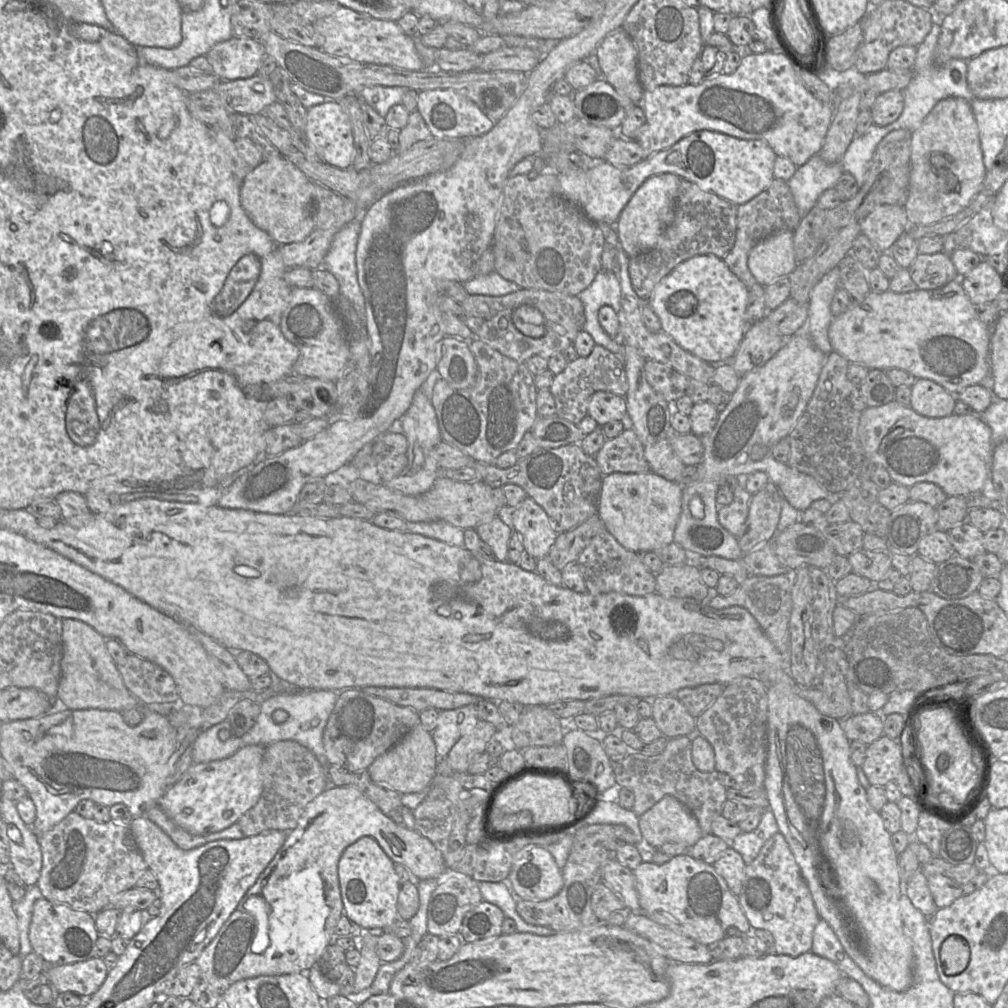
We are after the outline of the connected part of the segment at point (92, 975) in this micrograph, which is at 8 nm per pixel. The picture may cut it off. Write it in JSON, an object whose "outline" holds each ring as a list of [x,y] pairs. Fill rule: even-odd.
{"outline":[[[100,957],[71,964],[49,965],[46,975],[59,993],[74,992],[89,998],[105,981],[109,968]]]}

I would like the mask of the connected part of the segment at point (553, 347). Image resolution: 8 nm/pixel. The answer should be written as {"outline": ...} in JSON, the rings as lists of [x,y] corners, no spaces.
{"outline":[[[523,289],[504,295],[470,295],[460,303],[463,322],[476,335],[501,354],[518,362],[538,355],[549,359],[573,345],[586,321],[584,305],[574,295],[542,289]]]}

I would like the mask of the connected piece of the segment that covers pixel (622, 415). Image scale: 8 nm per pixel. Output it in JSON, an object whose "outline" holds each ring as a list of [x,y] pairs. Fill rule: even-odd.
{"outline":[[[597,391],[588,404],[588,415],[591,416],[599,426],[613,421],[626,421],[627,405],[625,397],[617,394]]]}

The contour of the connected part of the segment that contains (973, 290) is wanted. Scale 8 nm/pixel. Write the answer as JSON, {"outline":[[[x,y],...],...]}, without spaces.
{"outline":[[[986,261],[960,277],[960,281],[973,304],[992,303],[1003,290],[1001,275]]]}

